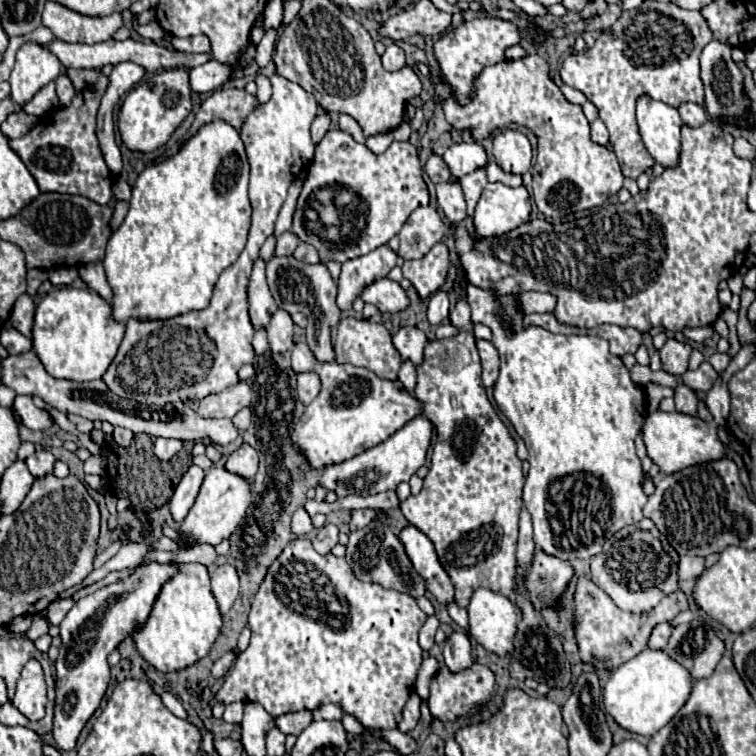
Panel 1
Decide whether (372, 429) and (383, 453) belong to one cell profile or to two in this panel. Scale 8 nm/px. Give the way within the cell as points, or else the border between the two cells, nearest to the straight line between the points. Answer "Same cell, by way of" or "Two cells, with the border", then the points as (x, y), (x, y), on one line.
Two cells, with the border (321, 471), (326, 466), (341, 464), (361, 454), (364, 450), (369, 450), (381, 444), (394, 434), (396, 430), (400, 430), (412, 418), (422, 413)

